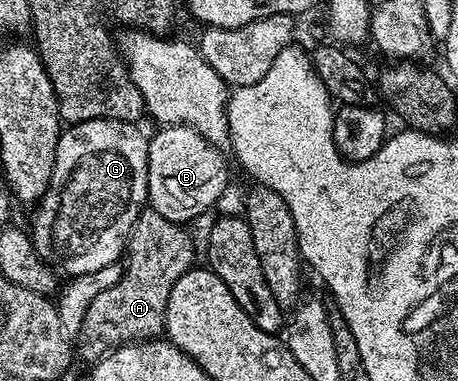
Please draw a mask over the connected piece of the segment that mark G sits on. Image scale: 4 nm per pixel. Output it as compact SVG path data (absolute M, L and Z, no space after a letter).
M96 119L80 121L61 130L51 182L34 209L34 229L29 230L29 235L38 256L63 274L66 272L70 277L79 277L82 273L100 271L100 267L115 264L123 256L130 231L148 201L150 143L147 134L142 134L138 128L137 124L129 121Z

